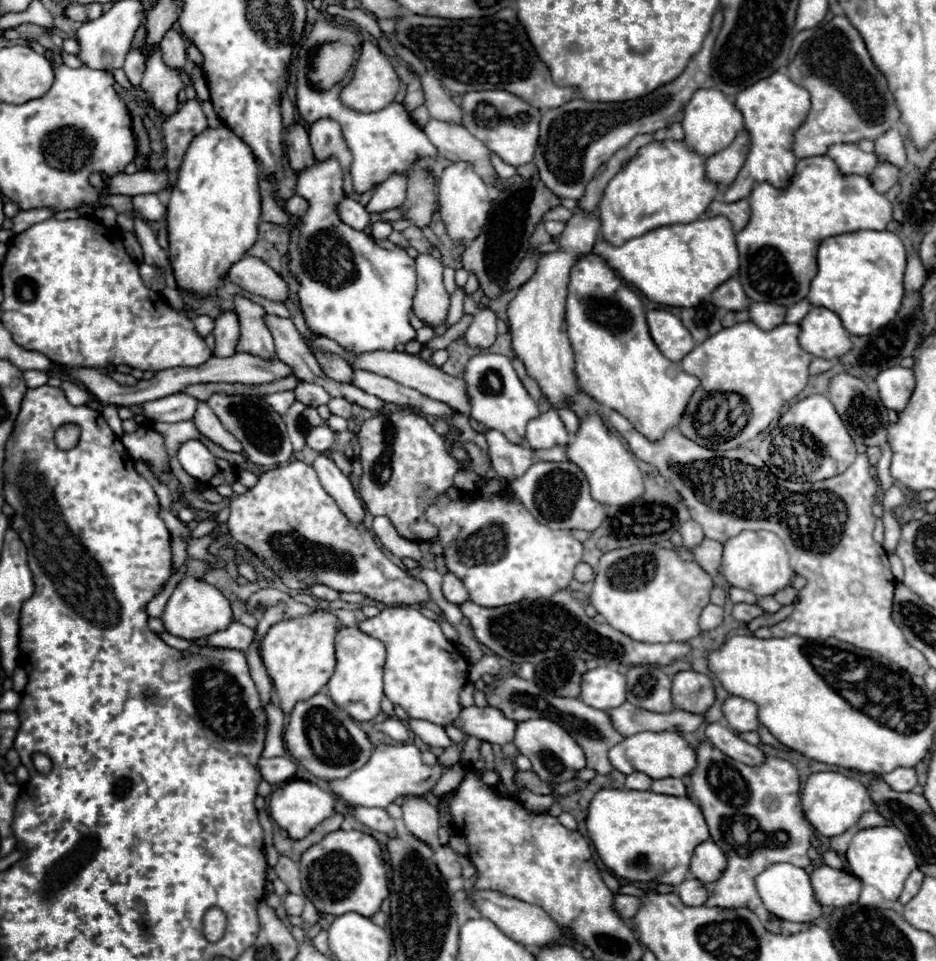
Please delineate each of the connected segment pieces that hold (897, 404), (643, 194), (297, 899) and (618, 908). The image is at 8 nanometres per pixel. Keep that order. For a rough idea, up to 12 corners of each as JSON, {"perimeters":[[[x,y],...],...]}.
{"perimeters":[[[890,367],[876,377],[888,409],[904,411],[916,377],[912,369]],[[684,141],[640,147],[604,189],[620,245],[704,215],[718,187]],[[288,893],[284,909],[288,915],[300,915],[304,909],[304,897]],[[614,897],[614,911],[624,919],[632,919],[640,907],[638,897]]]}

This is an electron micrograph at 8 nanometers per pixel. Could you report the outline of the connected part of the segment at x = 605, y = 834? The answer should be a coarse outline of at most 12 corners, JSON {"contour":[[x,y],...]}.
{"contour":[[600,789],[586,827],[616,877],[680,885],[710,839],[688,797]]}

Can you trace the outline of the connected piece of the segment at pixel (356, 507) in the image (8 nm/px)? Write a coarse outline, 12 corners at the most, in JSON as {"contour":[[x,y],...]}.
{"contour":[[318,455],[314,471],[340,511],[356,525],[366,509],[336,463]]}

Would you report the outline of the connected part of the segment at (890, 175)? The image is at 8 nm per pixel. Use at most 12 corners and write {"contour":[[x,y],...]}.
{"contour":[[880,161],[870,181],[878,193],[896,185],[898,167]]}

